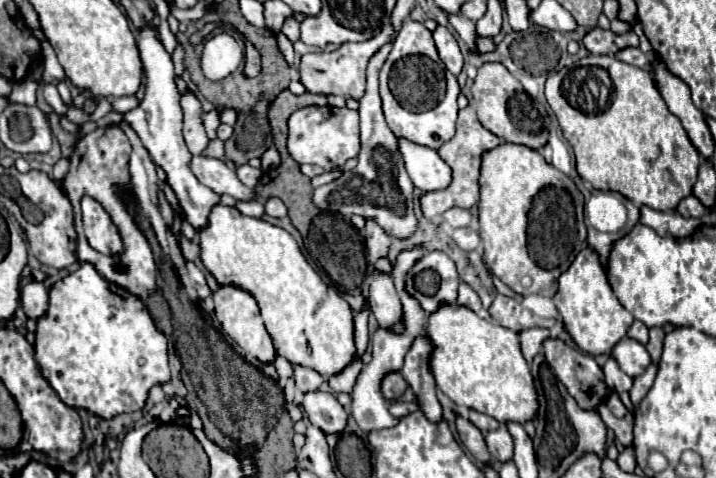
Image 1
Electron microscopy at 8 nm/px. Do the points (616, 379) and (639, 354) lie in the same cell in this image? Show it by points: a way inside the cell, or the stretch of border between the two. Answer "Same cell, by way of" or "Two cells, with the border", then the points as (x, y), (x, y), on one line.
Two cells, with the border (610, 356), (613, 356), (617, 360), (619, 367), (627, 375), (629, 375), (629, 377), (632, 378)

